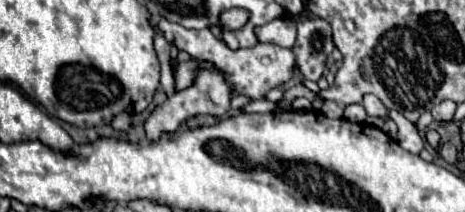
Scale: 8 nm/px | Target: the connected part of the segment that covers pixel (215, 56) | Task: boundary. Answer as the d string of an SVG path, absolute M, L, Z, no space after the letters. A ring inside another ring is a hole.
M166 18L158 20L158 28L162 30L168 44L174 44L178 50L186 50L192 58L214 62L224 72L224 78L232 84L232 90L234 90L236 96L244 94L244 96L250 96L250 98L258 100L268 90L286 84L292 78L294 68L296 68L296 56L290 48L282 48L282 46L276 46L276 44L256 44L254 48L248 48L248 50L242 50L242 48L230 50L226 46L226 42L216 40L208 28L188 30L180 24L168 22Z

